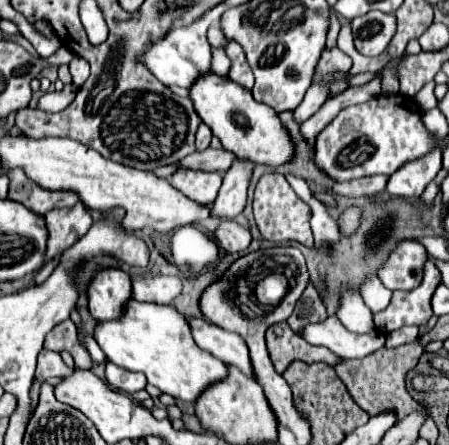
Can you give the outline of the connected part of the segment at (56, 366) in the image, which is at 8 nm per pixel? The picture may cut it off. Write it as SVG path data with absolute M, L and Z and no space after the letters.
M41 351L39 355L39 361L37 361L37 371L35 371L35 381L31 385L31 403L33 403L33 409L37 407L39 403L39 387L43 385L43 381L47 377L67 377L69 376L75 368L69 368L59 353L55 351Z

